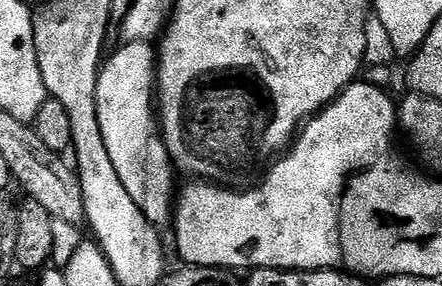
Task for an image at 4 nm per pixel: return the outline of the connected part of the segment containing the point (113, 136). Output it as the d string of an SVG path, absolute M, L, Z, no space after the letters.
M130 43L111 55L101 66L96 84L95 106L103 143L118 179L138 204L146 219L158 229L171 224L174 217L174 166L168 156L156 120L155 84L158 55L146 43Z

